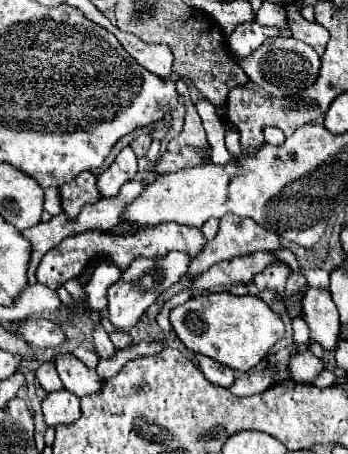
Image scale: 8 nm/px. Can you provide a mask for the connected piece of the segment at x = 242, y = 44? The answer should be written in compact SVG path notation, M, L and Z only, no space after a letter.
M250 22L250 24L238 26L238 28L228 36L228 44L230 44L230 50L234 52L234 56L246 58L246 56L250 56L250 52L254 52L266 38L272 38L272 36L290 36L290 30L276 30L276 28L260 26L258 22Z

